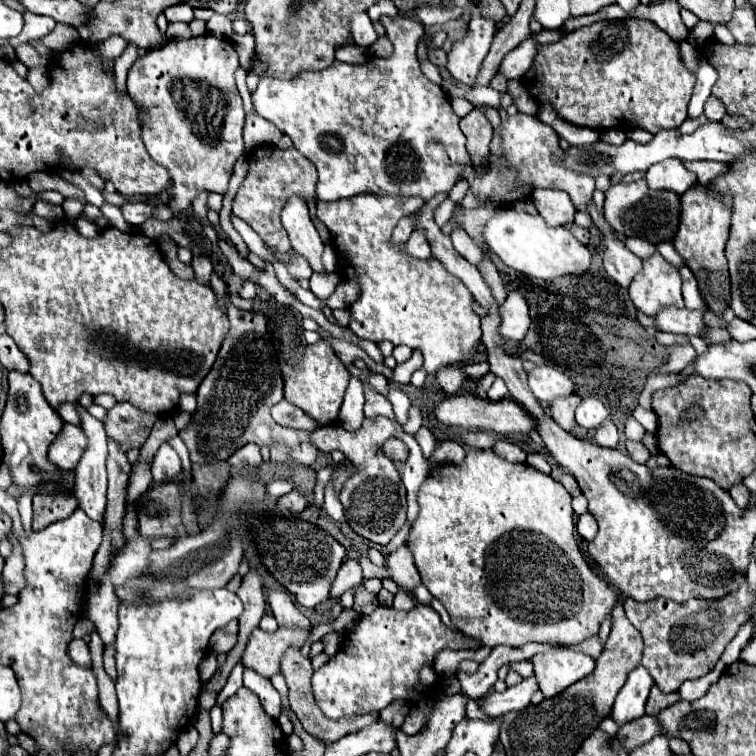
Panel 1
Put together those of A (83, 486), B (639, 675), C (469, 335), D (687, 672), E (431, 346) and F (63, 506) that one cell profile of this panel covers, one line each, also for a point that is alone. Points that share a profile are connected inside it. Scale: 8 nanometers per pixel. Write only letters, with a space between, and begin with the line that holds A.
A
B
C E
D
F

